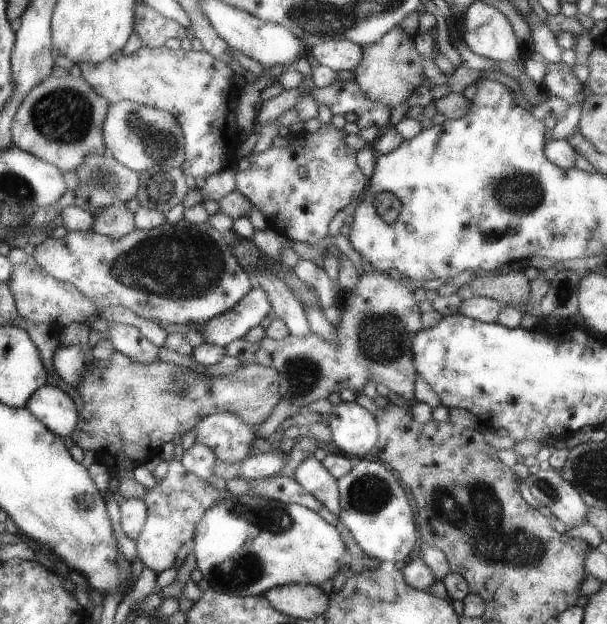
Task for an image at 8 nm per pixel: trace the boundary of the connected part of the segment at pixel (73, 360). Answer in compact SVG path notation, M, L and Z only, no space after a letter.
M61 345L61 349L53 357L56 374L74 387L82 381L85 361L85 354L79 346L67 348Z

